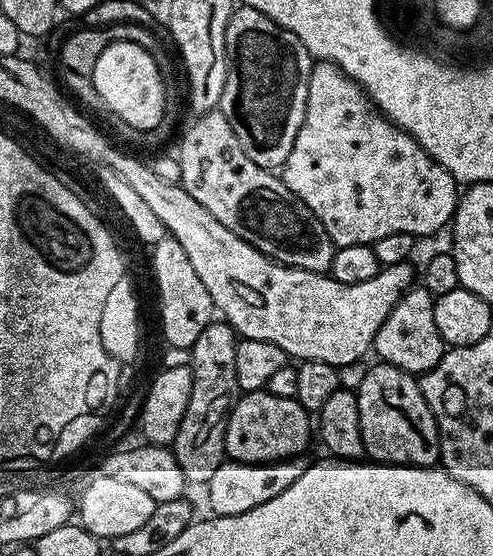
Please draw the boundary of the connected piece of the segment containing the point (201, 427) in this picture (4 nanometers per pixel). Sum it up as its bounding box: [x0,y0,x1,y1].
[170,319,242,486]

